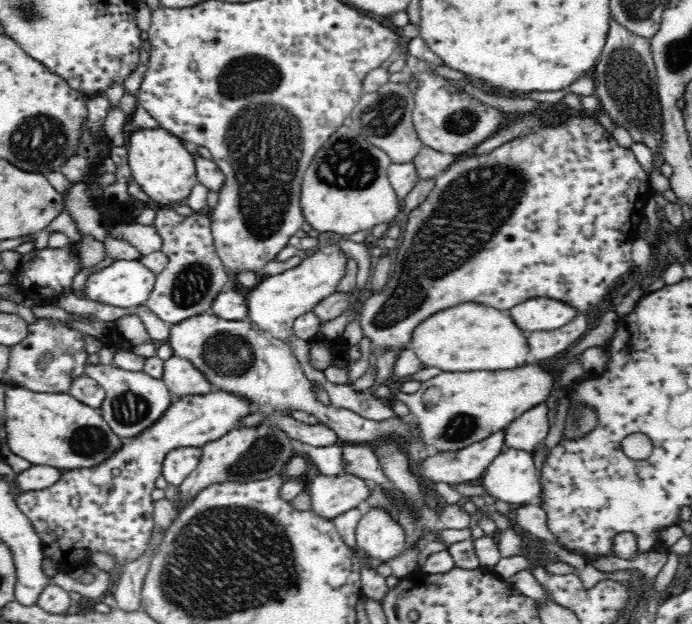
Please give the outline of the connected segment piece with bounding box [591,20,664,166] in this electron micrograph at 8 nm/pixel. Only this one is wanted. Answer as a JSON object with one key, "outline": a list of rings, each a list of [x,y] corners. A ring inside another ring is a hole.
{"outline":[[[611,20],[608,39],[591,75],[596,81],[596,94],[608,118],[632,137],[633,144],[643,144],[654,156],[659,166],[664,162],[664,127],[662,127],[661,101],[657,95],[657,74],[646,39],[633,36],[624,27]]]}

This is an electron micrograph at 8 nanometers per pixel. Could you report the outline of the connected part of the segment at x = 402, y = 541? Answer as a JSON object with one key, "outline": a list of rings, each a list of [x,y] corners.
{"outline":[[[372,508],[356,526],[357,547],[368,555],[387,561],[407,550],[405,530],[387,508]]]}

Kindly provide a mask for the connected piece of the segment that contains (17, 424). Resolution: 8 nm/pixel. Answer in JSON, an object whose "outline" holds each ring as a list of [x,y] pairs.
{"outline":[[[6,383],[3,395],[6,443],[14,455],[31,465],[52,466],[63,471],[94,468],[124,443],[102,418],[99,409],[82,404],[68,392],[38,392]]]}

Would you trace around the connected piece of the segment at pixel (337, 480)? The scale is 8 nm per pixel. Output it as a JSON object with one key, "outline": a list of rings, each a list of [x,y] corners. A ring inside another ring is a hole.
{"outline":[[[347,473],[336,476],[319,474],[308,482],[308,486],[307,492],[312,495],[314,506],[312,513],[331,521],[345,511],[358,509],[374,494],[375,487],[373,482]]]}

